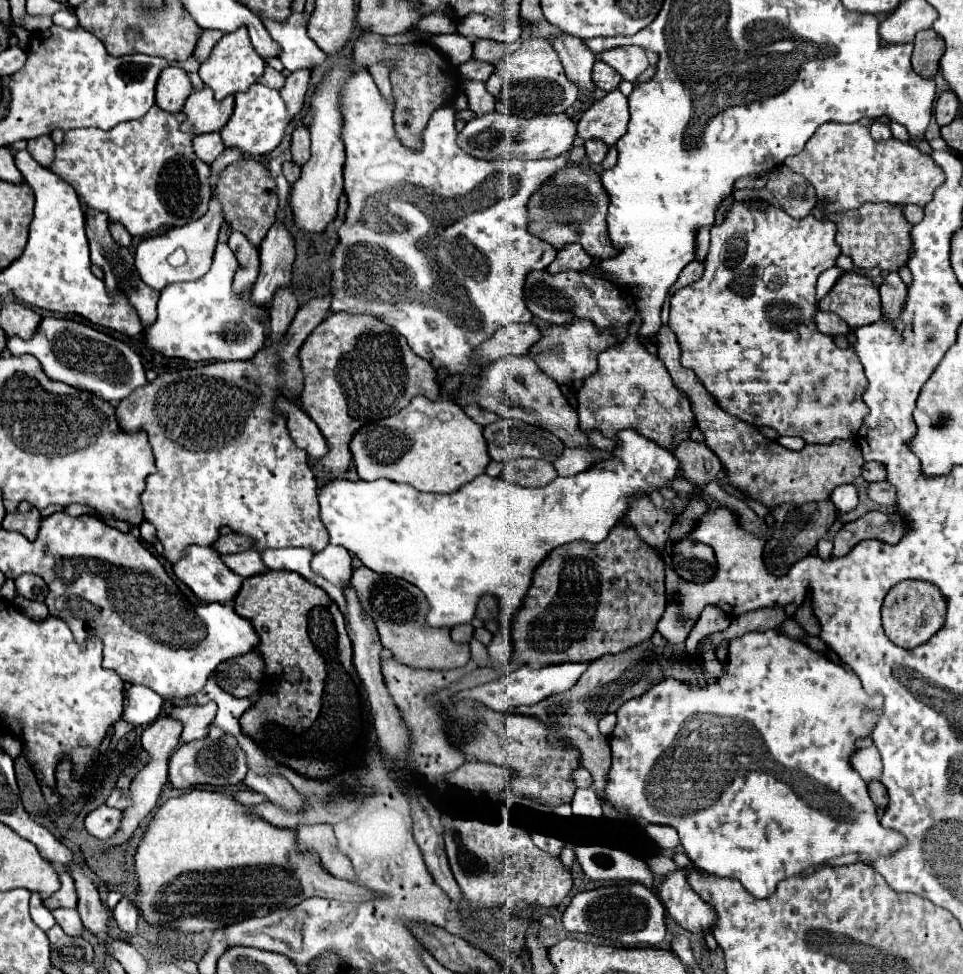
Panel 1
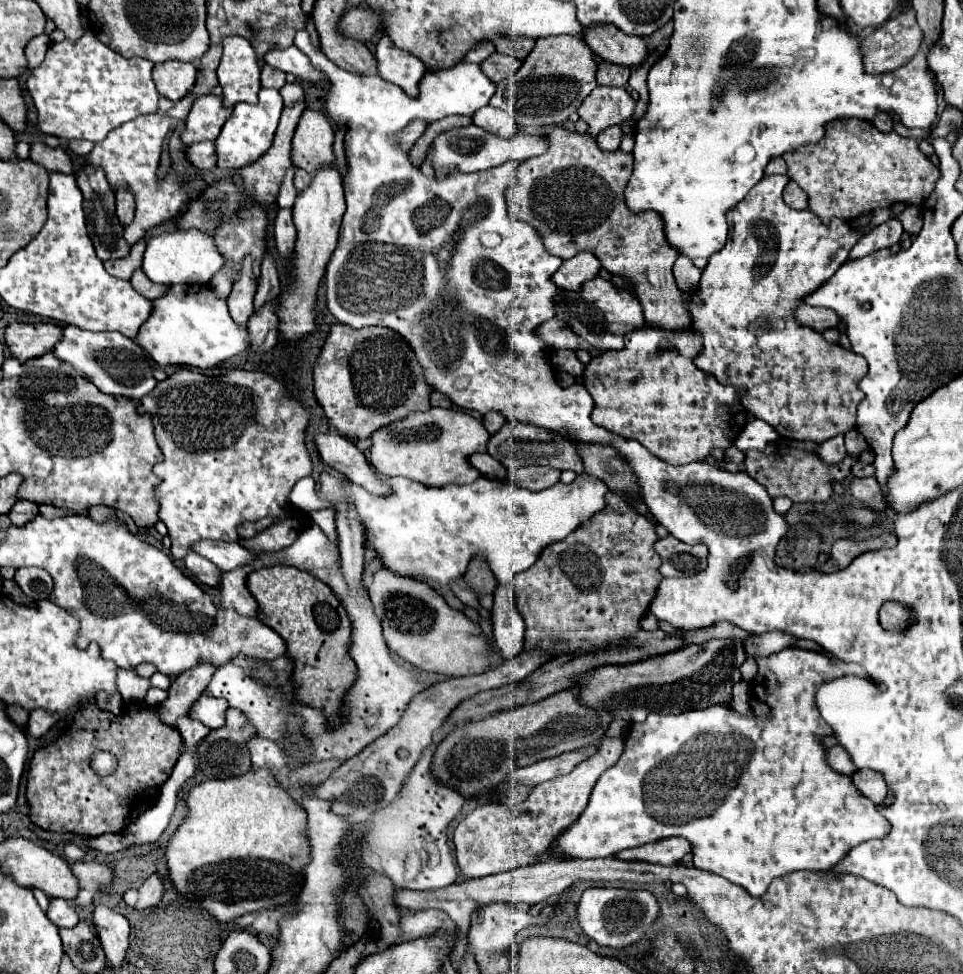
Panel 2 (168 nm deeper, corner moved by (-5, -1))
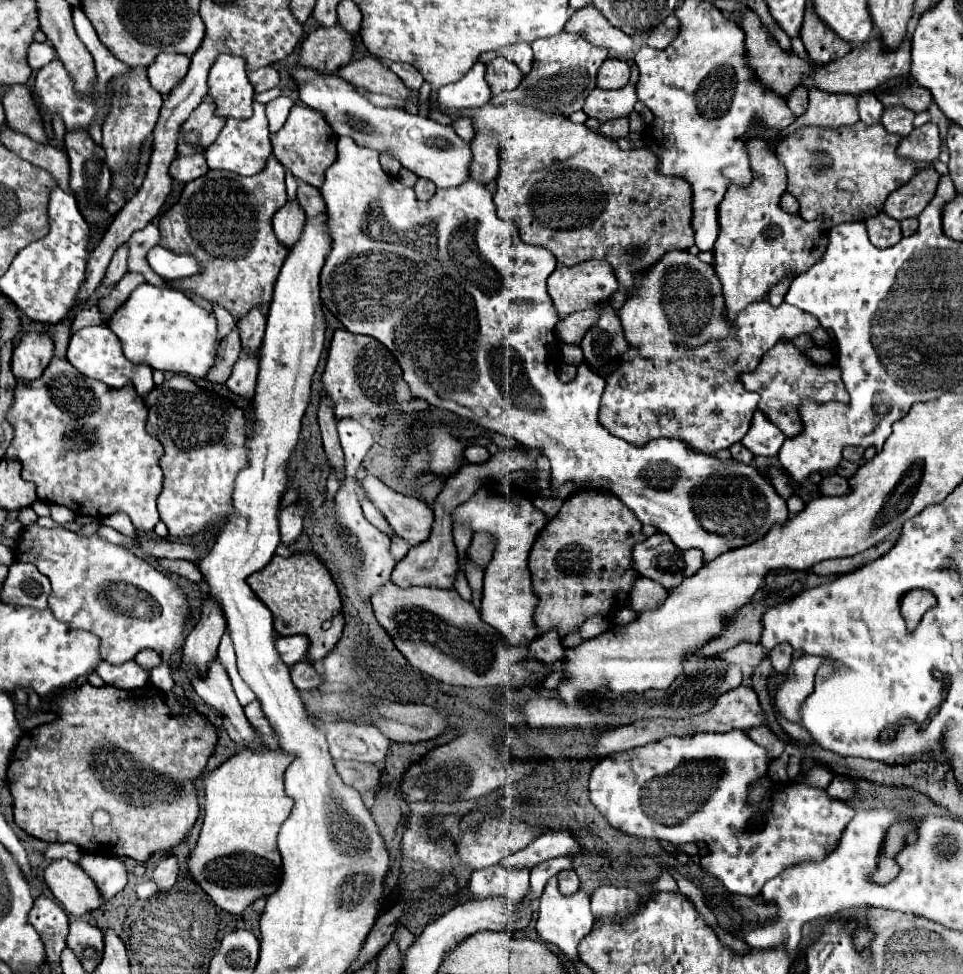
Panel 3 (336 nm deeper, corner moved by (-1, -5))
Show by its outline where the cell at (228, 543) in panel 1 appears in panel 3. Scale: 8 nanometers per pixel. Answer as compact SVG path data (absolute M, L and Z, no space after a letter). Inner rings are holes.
M289 505L281 511L279 533L281 533L281 543L283 545L291 545L293 541L299 539L301 529L303 529L305 513L307 513L307 507L303 507L303 505Z

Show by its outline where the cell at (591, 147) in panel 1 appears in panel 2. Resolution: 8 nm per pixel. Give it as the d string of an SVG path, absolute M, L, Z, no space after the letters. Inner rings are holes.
M617 125L617 127L609 127L609 129L601 131L597 135L597 143L603 151L615 151L615 149L619 149L621 137L623 137L623 131L621 131L621 125Z

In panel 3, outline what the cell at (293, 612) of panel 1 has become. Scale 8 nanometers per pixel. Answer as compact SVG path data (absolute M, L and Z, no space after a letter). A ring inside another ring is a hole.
M275 555L261 571L249 575L247 583L253 593L271 609L273 625L279 635L305 635L309 639L309 663L315 663L333 651L343 633L341 599L329 571L315 555Z

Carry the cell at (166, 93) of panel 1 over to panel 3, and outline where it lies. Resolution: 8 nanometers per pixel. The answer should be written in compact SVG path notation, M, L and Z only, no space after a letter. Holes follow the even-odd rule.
M161 53L157 55L155 63L149 67L149 81L153 89L157 89L163 97L171 93L173 87L181 83L185 73L189 71L191 59L187 55L169 55Z

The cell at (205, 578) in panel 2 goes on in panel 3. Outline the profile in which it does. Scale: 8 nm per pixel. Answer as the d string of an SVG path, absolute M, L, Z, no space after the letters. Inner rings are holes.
M161 559L161 565L165 569L169 569L171 573L177 573L177 575L181 575L181 577L193 581L193 583L201 583L203 581L197 565L191 563L191 561L185 561L185 559L175 559L175 561L173 559Z

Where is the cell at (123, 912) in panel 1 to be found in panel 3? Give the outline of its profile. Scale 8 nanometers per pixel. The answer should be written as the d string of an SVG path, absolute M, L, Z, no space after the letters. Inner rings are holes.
M171 855L171 857L167 857L165 861L161 861L155 867L155 871L151 873L151 881L157 885L159 891L165 891L165 889L169 889L177 881L177 873L179 873L177 859Z

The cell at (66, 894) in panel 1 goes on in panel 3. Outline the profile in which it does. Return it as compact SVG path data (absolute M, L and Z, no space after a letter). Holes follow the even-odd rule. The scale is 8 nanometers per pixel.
M85 853L79 865L97 883L97 889L105 901L117 895L127 883L125 863L117 861L115 857L99 857L99 855Z

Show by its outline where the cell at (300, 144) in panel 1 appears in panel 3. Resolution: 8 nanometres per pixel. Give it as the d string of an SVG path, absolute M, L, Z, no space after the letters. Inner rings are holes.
M303 103L293 105L287 123L279 129L279 133L271 135L271 143L275 157L285 165L285 169L289 169L297 179L321 189L325 181L325 171L335 163L337 135L331 131L329 123L319 111L309 109Z

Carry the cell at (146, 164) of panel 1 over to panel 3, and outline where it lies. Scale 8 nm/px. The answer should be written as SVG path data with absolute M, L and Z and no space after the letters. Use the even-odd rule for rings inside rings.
M123 243L123 245L117 247L117 251L115 251L115 255L113 255L113 259L111 259L109 267L107 267L105 279L103 279L103 283L107 287L109 285L115 285L127 273L127 251L129 251L127 243Z

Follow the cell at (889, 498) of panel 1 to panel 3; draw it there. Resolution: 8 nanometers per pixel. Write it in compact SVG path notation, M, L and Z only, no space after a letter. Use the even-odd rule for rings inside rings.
M833 473L833 475L825 475L819 487L821 487L823 495L837 495L837 497L841 497L841 495L847 495L847 493L851 491L851 485L849 485L849 481L847 481L845 477L837 475L837 473Z

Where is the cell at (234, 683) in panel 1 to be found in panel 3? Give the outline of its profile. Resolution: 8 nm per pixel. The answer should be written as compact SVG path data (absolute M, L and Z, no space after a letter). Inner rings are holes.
M299 661L291 667L291 681L297 689L315 689L321 683L321 677L311 663Z

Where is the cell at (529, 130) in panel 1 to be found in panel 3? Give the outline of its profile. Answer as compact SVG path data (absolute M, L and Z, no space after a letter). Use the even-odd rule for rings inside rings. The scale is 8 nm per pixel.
M289 65L289 75L297 81L299 97L311 109L325 115L327 123L337 135L353 137L363 147L377 151L389 151L401 165L413 171L417 177L431 179L437 187L457 187L469 179L469 165L473 153L467 141L463 141L451 125L441 125L429 117L409 115L403 109L381 109L369 103L359 91L337 75L323 75L311 67Z

